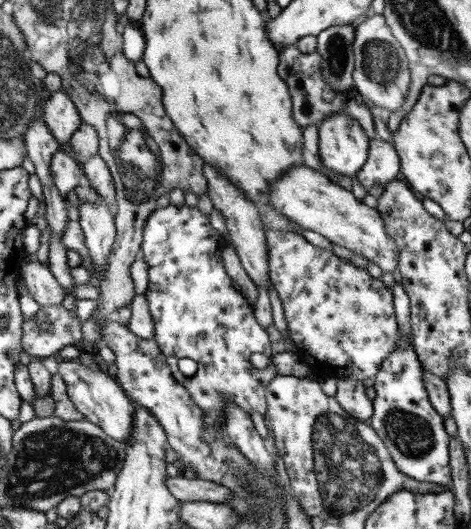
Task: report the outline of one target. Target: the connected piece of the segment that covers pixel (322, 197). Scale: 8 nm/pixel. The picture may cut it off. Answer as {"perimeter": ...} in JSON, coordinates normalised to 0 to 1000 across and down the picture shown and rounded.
{"perimeter":[[[648,310],[616,318],[597,336],[575,346],[573,384],[616,418],[631,422],[641,431],[679,440],[703,459],[743,471],[803,501],[811,512],[832,516],[832,512],[847,509],[849,473],[839,452],[832,452],[820,440],[817,416],[811,414],[809,403],[798,393],[781,391],[781,388],[756,376],[747,363],[722,353],[684,325]]]}

